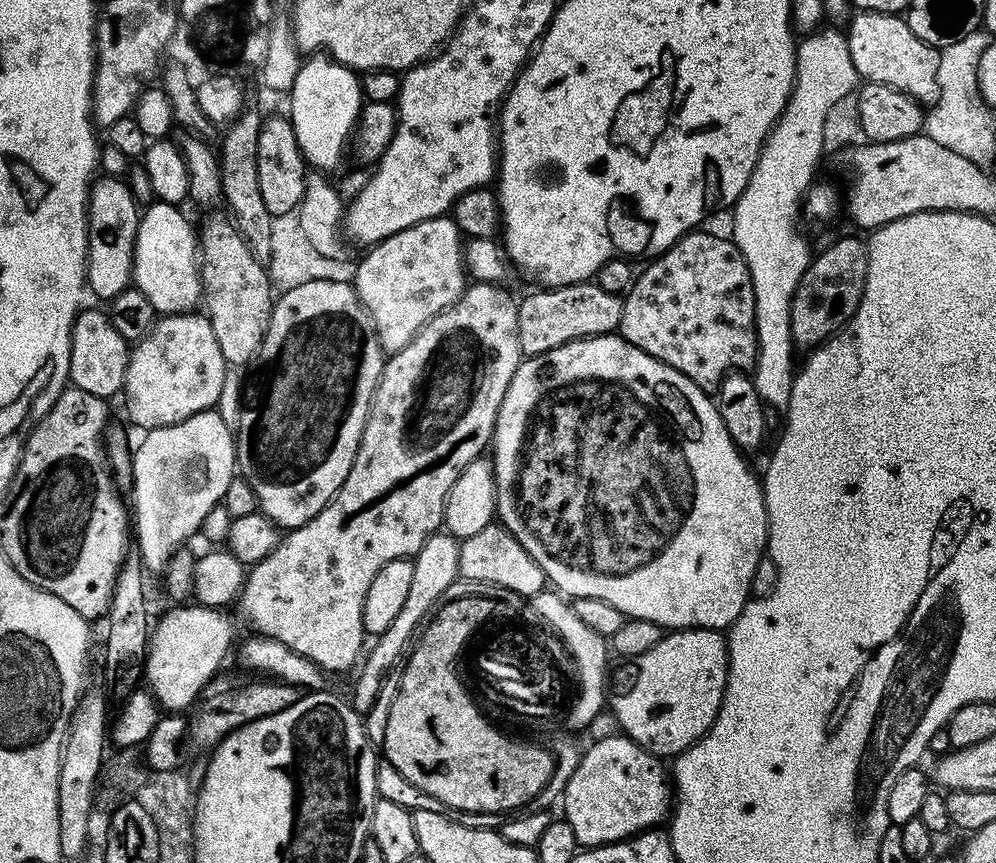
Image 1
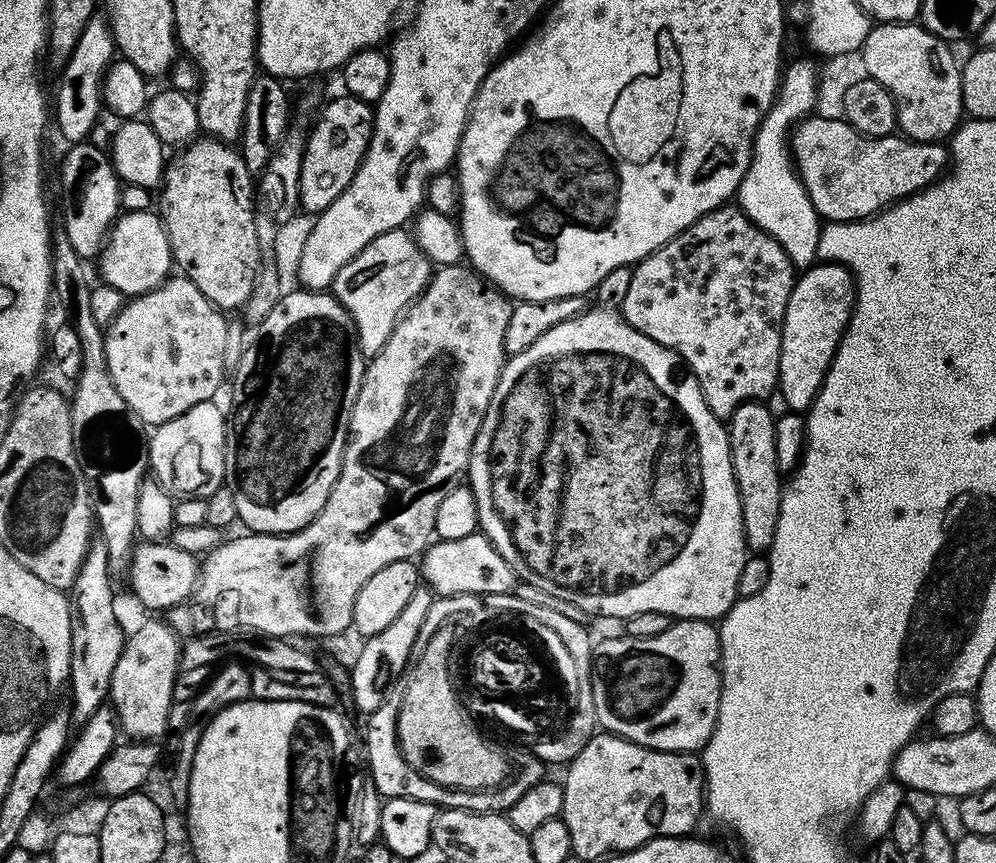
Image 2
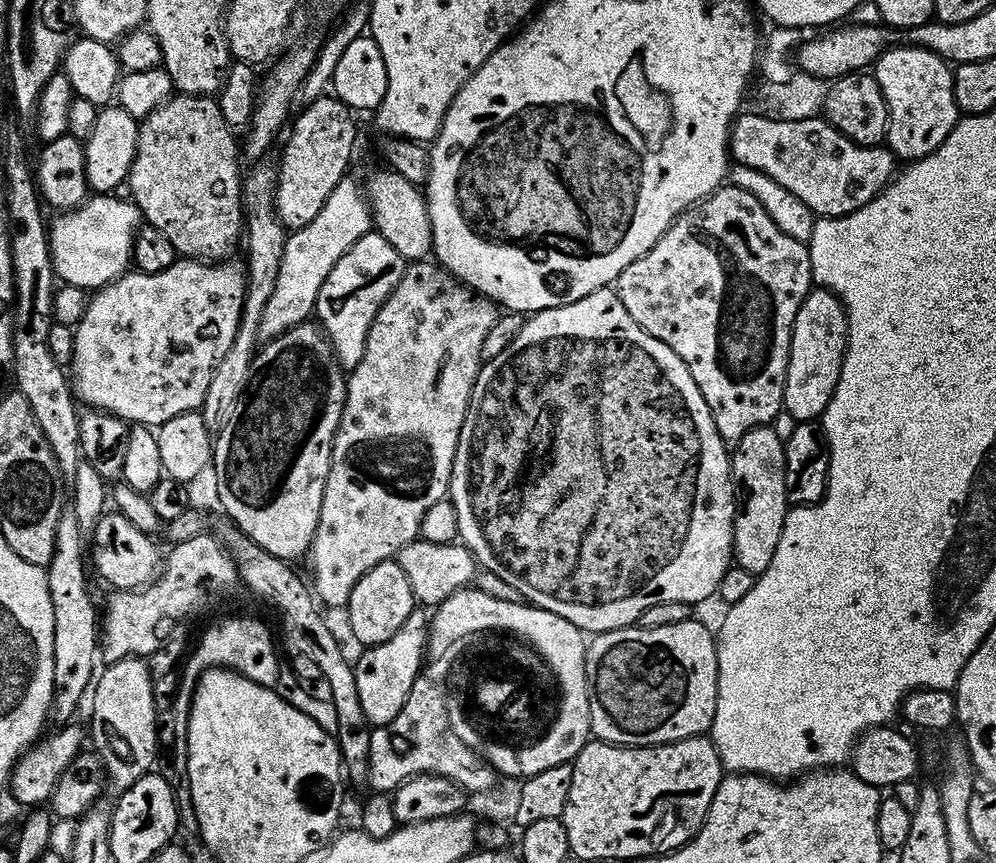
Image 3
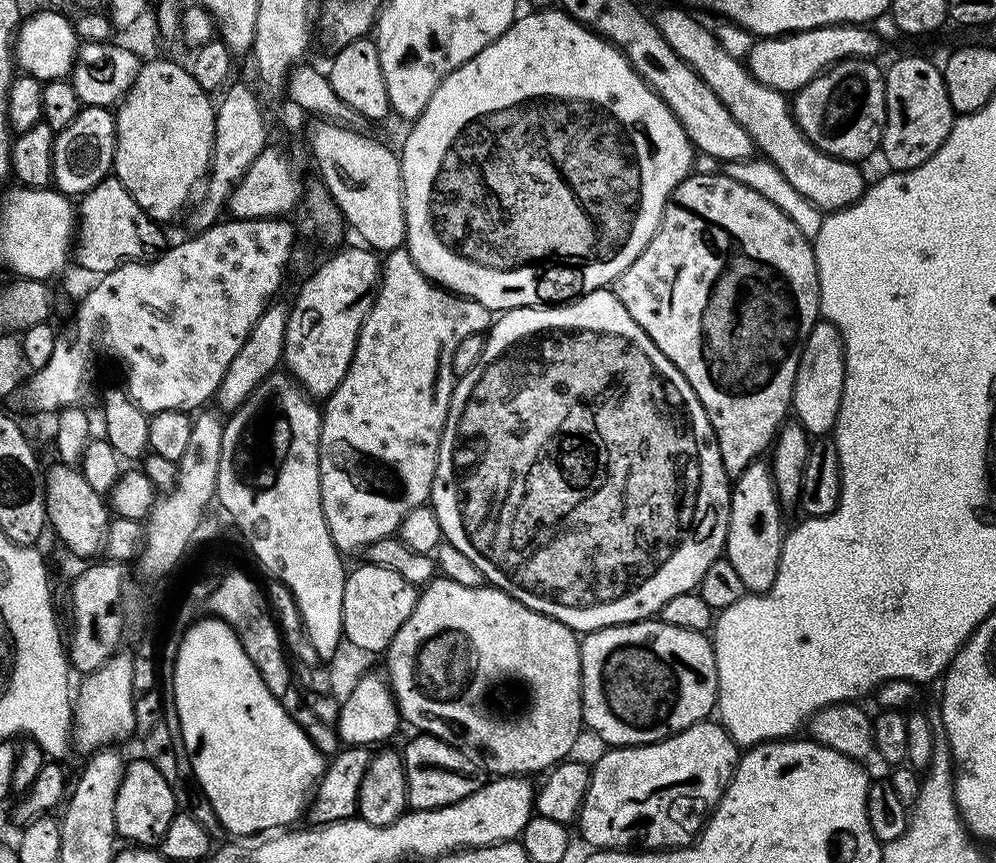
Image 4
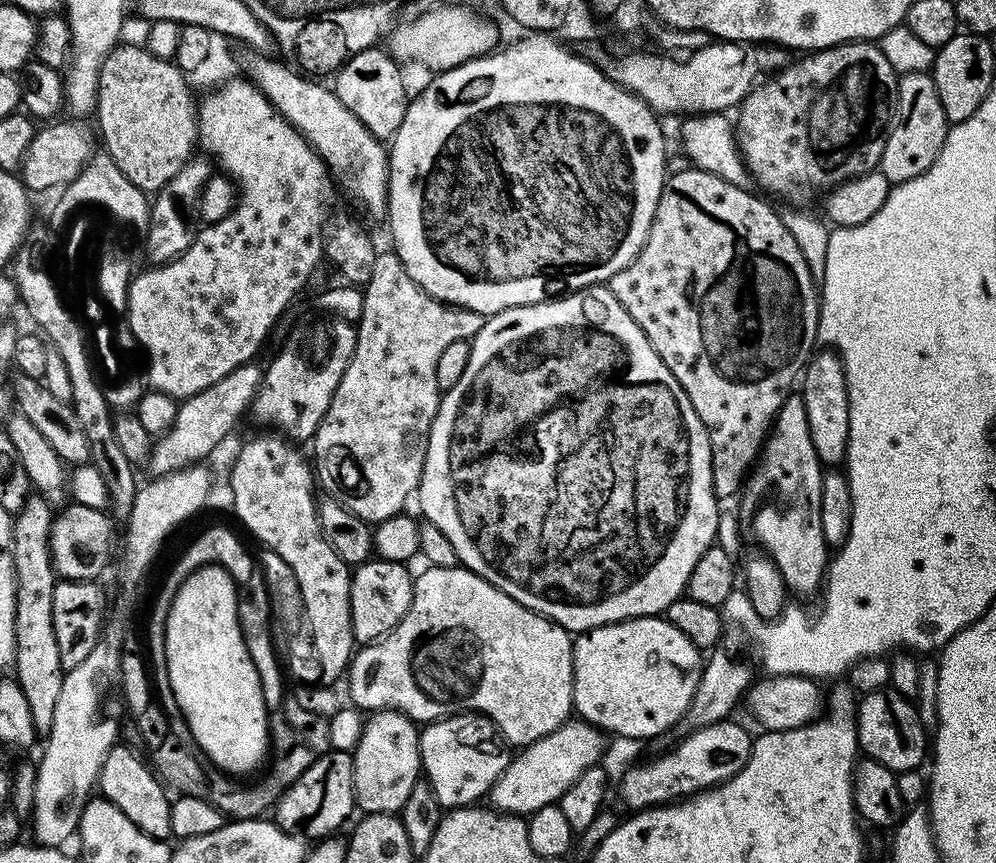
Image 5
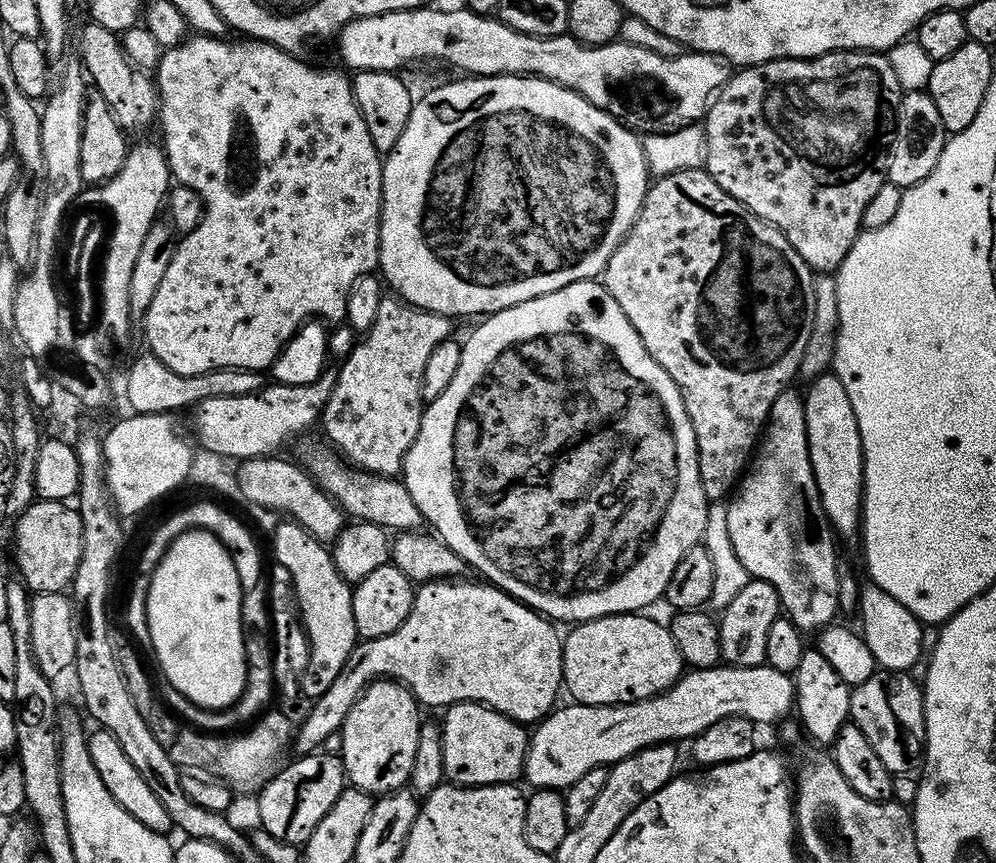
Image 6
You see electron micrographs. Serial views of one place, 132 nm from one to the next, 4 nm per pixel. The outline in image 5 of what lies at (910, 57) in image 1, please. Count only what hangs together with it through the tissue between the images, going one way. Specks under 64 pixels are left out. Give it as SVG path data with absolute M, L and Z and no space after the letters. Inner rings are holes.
M928 72L903 73L898 79L896 114L882 150L879 172L886 176L892 186L918 178L938 158L948 137L949 127L938 98L938 86L934 86L931 75Z

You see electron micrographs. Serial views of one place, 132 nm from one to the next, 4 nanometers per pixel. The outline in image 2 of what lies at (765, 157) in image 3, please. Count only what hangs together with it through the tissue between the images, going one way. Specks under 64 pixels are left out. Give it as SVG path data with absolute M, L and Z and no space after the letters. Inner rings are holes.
M809 114L791 129L791 160L795 172L804 183L806 194L818 216L828 222L867 220L892 207L900 200L929 188L945 175L950 164L950 152L943 143L909 140L903 134L890 136L862 136L845 119L831 120L817 114Z

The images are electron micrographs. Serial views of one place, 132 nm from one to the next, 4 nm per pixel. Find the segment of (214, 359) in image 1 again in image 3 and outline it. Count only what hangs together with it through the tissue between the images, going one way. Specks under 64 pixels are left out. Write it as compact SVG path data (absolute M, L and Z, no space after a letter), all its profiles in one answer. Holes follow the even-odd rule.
M178 258L166 270L161 272L142 272L129 270L117 280L111 280L104 287L95 289L91 293L86 310L82 314L80 323L74 328L74 344L72 350L72 362L70 365L70 383L77 401L84 400L89 409L110 412L120 420L127 420L129 425L159 426L165 424L170 418L174 418L183 412L195 412L200 403L206 398L206 390L210 386L210 374L222 362L226 350L234 342L234 334L238 334L238 326L242 318L242 306L244 295L248 289L248 273L245 265L236 261L236 258L225 258L219 262L201 262L187 258Z

